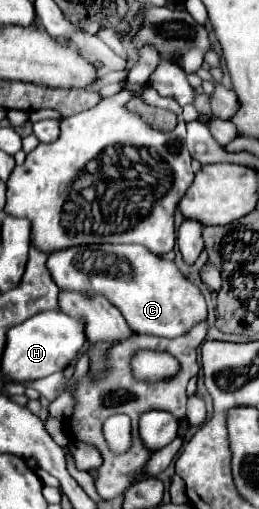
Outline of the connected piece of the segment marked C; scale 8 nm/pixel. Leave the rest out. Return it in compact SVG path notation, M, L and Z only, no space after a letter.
M75 246L51 254L47 268L61 292L79 292L87 298L105 296L137 334L177 338L207 318L201 290L179 272L173 260L155 256L145 246Z

